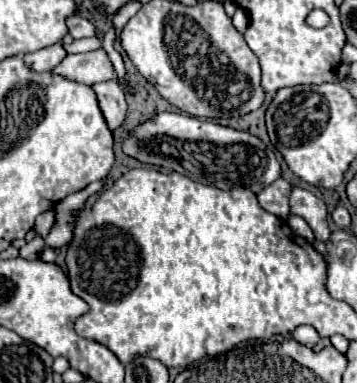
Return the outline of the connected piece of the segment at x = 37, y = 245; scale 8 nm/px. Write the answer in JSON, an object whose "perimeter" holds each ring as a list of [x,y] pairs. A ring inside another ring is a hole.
{"perimeter":[[[36,235],[32,241],[28,241],[28,243],[20,249],[20,255],[22,255],[24,259],[36,259],[36,257],[40,257],[42,249],[44,249],[44,239],[42,239],[40,235]]]}

